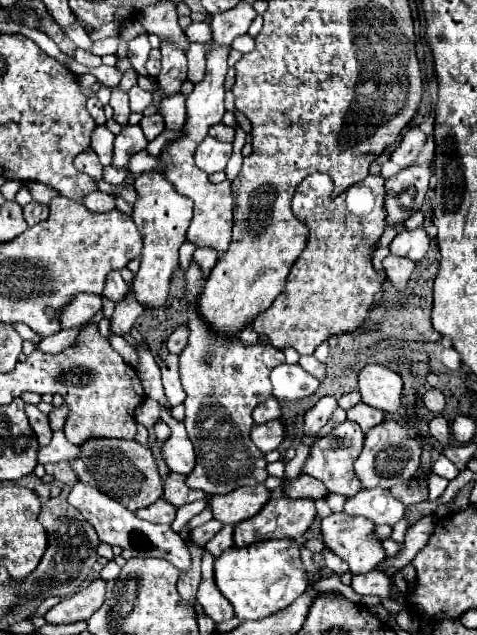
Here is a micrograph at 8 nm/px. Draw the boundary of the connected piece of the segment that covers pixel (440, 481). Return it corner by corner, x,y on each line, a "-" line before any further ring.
431,474
429,476
429,498
427,500
437,500
447,488
447,480
437,476
437,474

